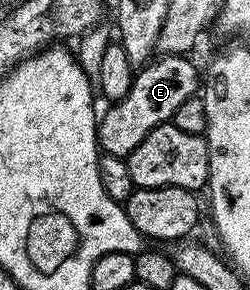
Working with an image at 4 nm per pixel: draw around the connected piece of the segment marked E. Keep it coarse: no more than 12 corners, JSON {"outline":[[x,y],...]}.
{"outline":[[161,54],[96,124],[105,156],[134,153],[197,94],[202,75]]}

